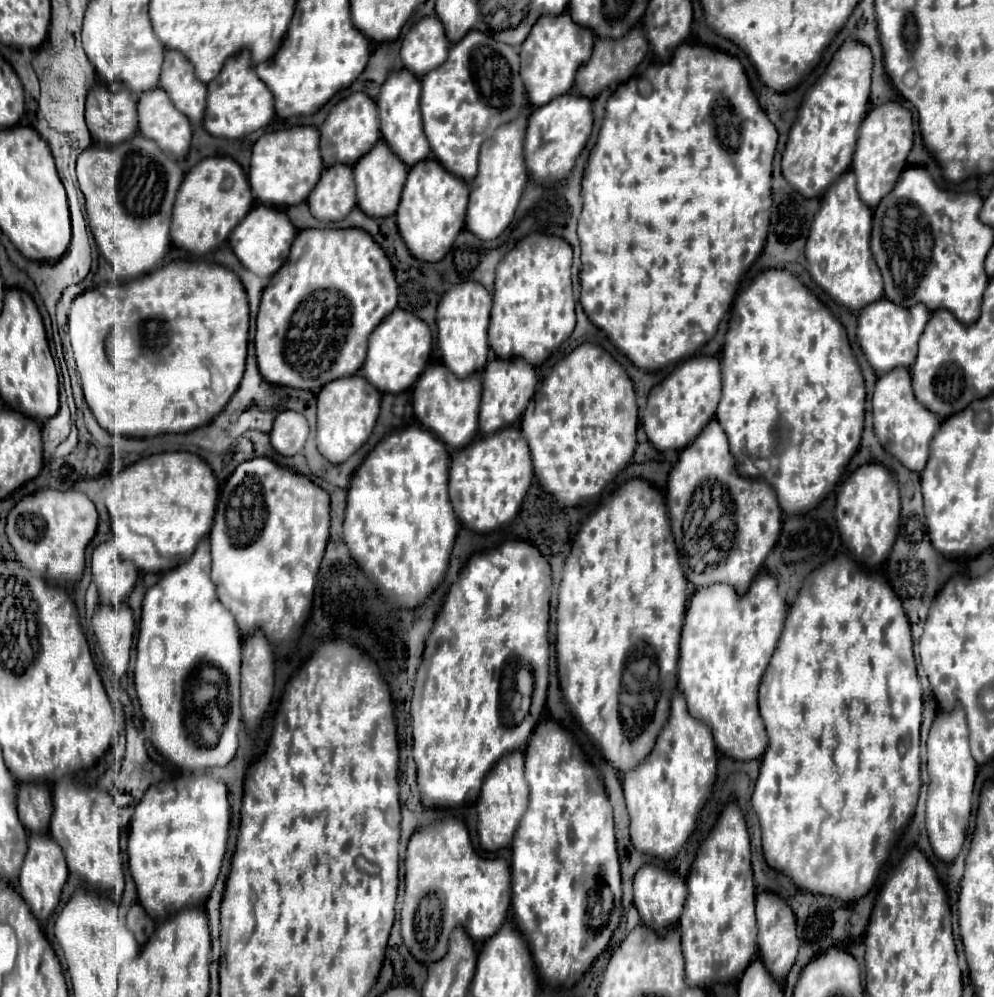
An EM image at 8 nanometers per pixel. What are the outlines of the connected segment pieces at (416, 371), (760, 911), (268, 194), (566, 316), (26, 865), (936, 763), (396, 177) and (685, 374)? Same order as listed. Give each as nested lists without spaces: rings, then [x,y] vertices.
[[[396,309],[370,335],[368,357],[364,361],[362,375],[380,393],[404,393],[422,375],[422,369],[426,367],[430,357],[430,347],[432,347],[432,333],[428,325],[416,315]]]
[[[758,893],[756,897],[756,919],[758,919],[758,953],[768,973],[782,981],[792,969],[798,955],[798,937],[796,937],[796,917],[792,909],[772,893]]]
[[[292,127],[292,129],[264,133],[256,141],[252,149],[248,177],[250,177],[254,195],[260,199],[260,203],[274,205],[274,207],[290,207],[306,201],[306,197],[318,183],[322,169],[324,169],[324,163],[318,149],[318,129]]]
[[[532,233],[504,255],[496,269],[494,307],[488,329],[488,345],[498,359],[522,357],[530,365],[542,365],[574,331],[572,295],[572,247],[552,235]]]
[[[38,833],[30,835],[28,853],[26,853],[22,869],[20,869],[18,889],[20,889],[20,895],[24,897],[24,901],[28,903],[30,911],[42,925],[46,925],[50,915],[54,913],[66,879],[68,879],[68,869],[66,869],[64,857],[62,857],[62,849],[58,849],[58,843],[50,835],[38,835]]]
[[[956,707],[950,713],[940,711],[928,735],[930,785],[928,785],[928,799],[926,799],[926,829],[936,857],[946,863],[952,863],[962,851],[970,825],[976,761],[972,759],[968,737],[970,737],[970,729],[966,723],[966,715],[960,707]]]
[[[378,141],[370,153],[366,153],[356,165],[354,165],[354,179],[356,179],[356,189],[358,189],[358,207],[368,215],[368,217],[390,217],[396,213],[400,195],[406,183],[408,175],[408,165],[402,163],[392,149],[384,143]]]
[[[692,357],[692,359],[682,361],[648,395],[648,405],[642,415],[642,427],[648,435],[648,441],[654,445],[654,449],[656,451],[668,451],[668,449],[682,451],[686,445],[690,445],[690,441],[694,441],[694,437],[698,437],[698,433],[704,429],[704,425],[708,425],[714,419],[714,413],[720,401],[720,389],[722,389],[722,375],[720,375],[720,361],[716,357]]]

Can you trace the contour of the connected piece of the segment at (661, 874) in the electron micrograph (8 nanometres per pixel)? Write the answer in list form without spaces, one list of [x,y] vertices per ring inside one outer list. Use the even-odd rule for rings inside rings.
[[[644,865],[634,877],[634,905],[640,913],[640,923],[654,929],[656,933],[666,933],[668,927],[678,923],[682,907],[686,901],[686,881],[678,875],[672,875],[660,867]]]

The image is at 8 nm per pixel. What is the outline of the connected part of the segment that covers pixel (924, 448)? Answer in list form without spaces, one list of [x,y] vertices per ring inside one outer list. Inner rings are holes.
[[[892,369],[890,373],[880,375],[876,381],[872,405],[874,405],[874,433],[880,445],[892,457],[896,457],[906,469],[920,473],[926,467],[930,441],[936,429],[940,427],[940,419],[916,401],[910,385],[910,371]]]

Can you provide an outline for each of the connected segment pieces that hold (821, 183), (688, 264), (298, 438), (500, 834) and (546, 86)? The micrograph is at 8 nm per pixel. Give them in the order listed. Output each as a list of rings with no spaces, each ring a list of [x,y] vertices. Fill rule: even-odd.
[[[846,41],[834,55],[824,75],[808,91],[798,119],[790,129],[782,155],[782,173],[786,181],[804,197],[820,197],[852,163],[858,127],[868,111],[872,77],[870,49],[856,41]]]
[[[680,45],[674,59],[666,65],[650,65],[640,77],[622,83],[608,99],[606,117],[598,135],[598,141],[590,153],[586,173],[582,179],[582,199],[584,207],[578,219],[578,237],[582,247],[582,267],[580,267],[580,303],[588,319],[602,329],[610,341],[620,349],[638,369],[660,371],[670,363],[692,357],[696,349],[708,343],[722,321],[724,313],[730,309],[738,279],[742,271],[756,261],[762,253],[768,233],[768,219],[772,209],[772,157],[776,149],[778,133],[774,123],[758,105],[756,95],[748,87],[748,77],[736,57],[714,51],[706,45]]]
[[[282,411],[274,419],[274,427],[270,431],[270,443],[276,453],[290,457],[296,455],[308,437],[308,421],[298,411]]]
[[[520,751],[508,753],[490,769],[486,781],[482,785],[482,793],[478,799],[478,837],[480,845],[488,851],[496,851],[508,847],[512,843],[514,831],[522,813],[528,805],[528,785],[524,779],[524,755]]]
[[[562,13],[558,17],[540,17],[534,23],[530,35],[520,47],[520,73],[532,105],[546,105],[554,97],[560,97],[574,87],[578,65],[584,65],[590,59],[594,39],[596,37],[590,29],[574,25],[570,13]]]

